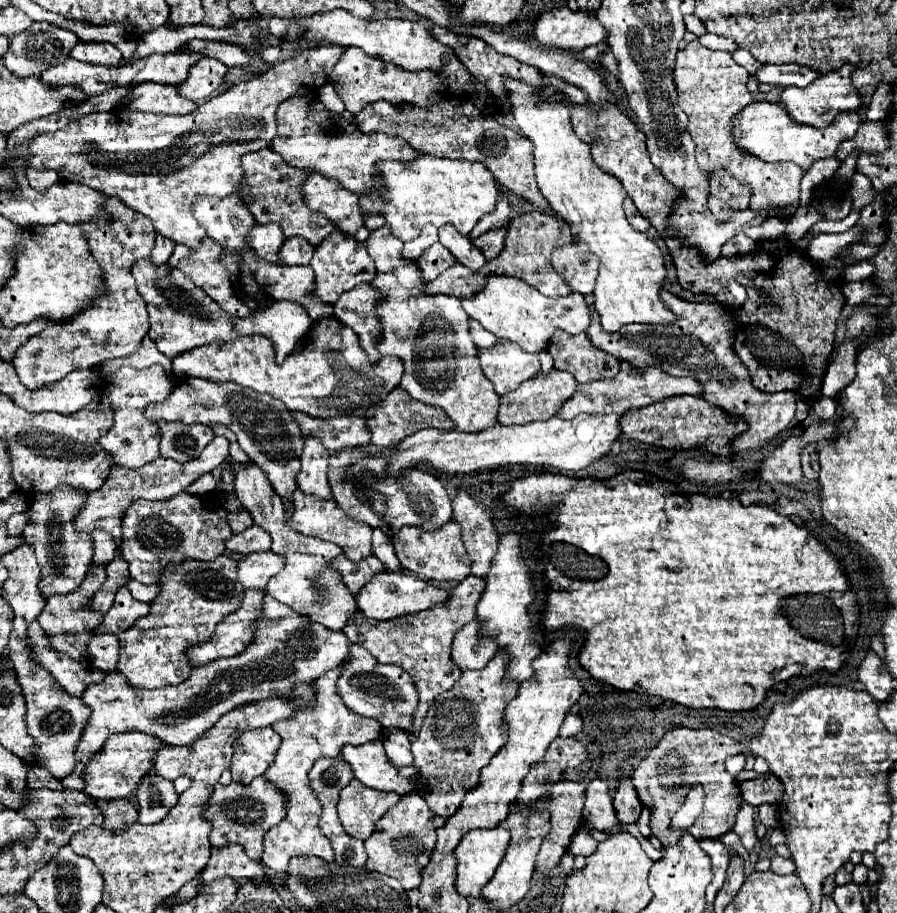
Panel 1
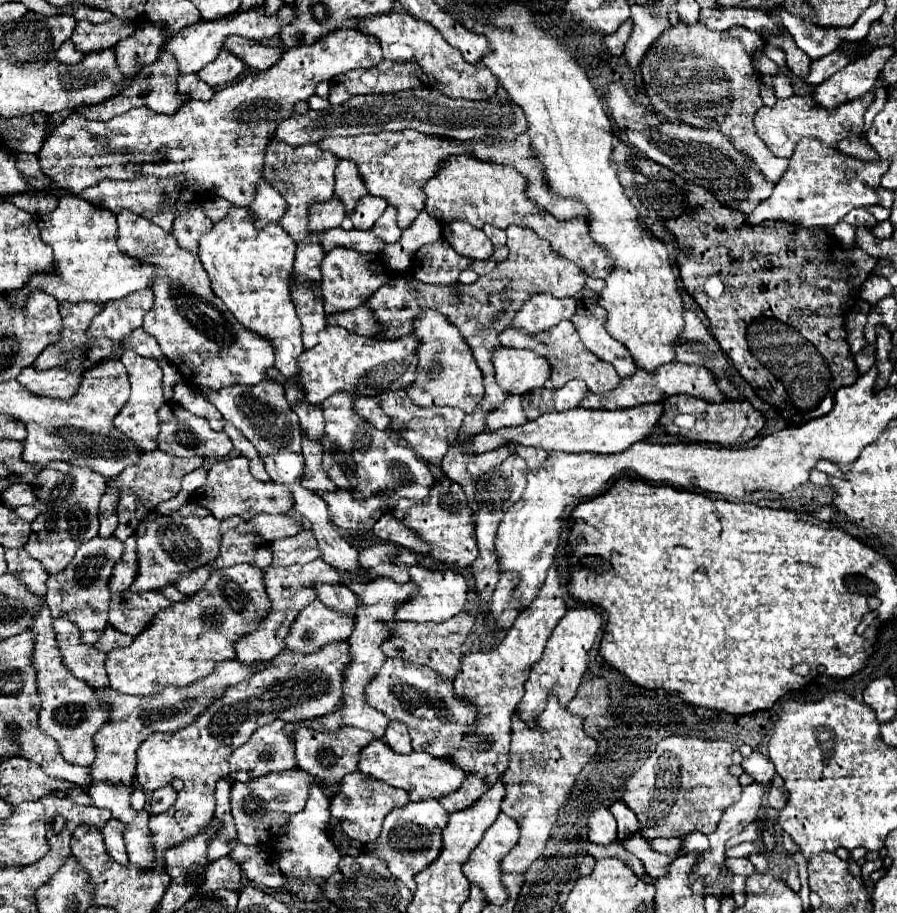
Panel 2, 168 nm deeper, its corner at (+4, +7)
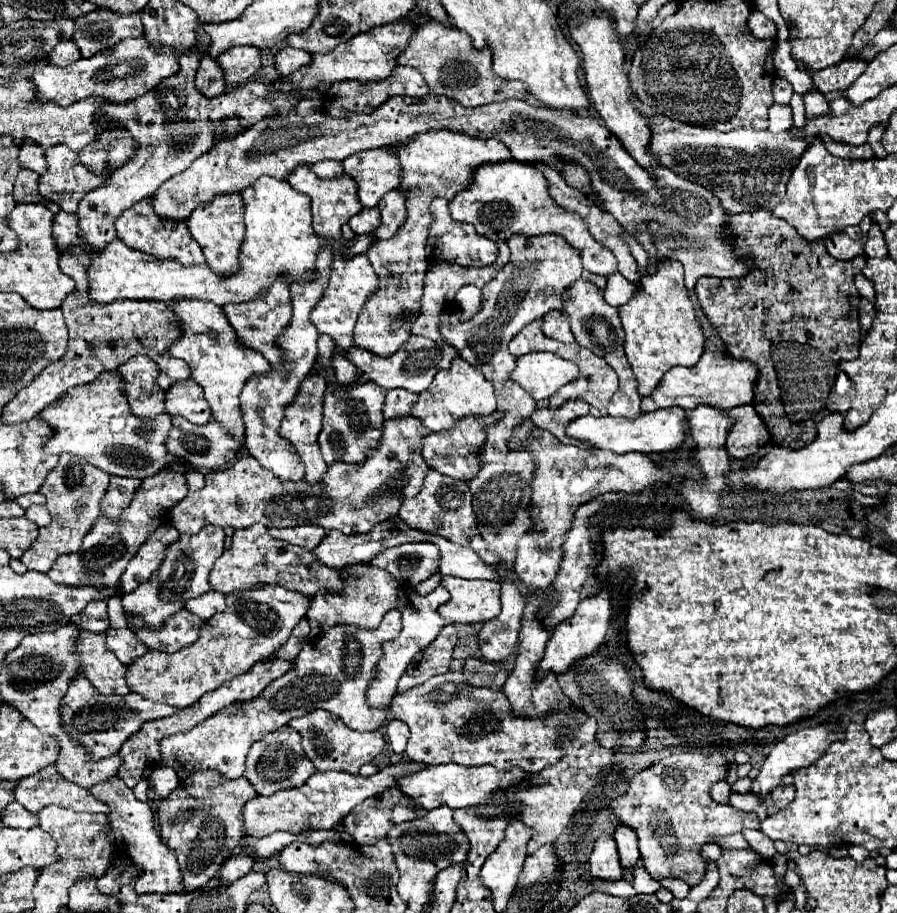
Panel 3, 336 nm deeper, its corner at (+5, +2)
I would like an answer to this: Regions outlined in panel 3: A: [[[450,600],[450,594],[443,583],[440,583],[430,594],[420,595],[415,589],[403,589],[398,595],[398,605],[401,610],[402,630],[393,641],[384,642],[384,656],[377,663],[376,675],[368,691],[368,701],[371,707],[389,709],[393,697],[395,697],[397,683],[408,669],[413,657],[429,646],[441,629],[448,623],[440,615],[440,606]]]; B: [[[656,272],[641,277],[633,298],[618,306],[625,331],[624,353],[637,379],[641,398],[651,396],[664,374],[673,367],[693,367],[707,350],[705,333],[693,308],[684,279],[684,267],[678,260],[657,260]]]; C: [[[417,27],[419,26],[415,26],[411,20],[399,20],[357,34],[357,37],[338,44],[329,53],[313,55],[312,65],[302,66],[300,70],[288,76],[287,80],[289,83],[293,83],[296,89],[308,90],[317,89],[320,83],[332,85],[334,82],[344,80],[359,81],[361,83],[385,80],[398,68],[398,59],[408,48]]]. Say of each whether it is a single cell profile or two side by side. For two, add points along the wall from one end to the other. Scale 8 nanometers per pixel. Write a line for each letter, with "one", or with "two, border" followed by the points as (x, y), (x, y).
A: one
B: one
C: one

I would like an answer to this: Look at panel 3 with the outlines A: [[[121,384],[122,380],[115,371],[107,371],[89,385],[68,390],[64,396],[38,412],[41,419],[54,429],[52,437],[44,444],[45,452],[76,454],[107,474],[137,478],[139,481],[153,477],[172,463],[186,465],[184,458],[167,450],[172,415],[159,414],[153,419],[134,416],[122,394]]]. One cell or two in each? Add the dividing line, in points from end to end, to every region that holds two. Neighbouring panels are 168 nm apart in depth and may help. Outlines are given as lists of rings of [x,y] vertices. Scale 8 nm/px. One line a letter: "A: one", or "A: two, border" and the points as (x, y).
A: one

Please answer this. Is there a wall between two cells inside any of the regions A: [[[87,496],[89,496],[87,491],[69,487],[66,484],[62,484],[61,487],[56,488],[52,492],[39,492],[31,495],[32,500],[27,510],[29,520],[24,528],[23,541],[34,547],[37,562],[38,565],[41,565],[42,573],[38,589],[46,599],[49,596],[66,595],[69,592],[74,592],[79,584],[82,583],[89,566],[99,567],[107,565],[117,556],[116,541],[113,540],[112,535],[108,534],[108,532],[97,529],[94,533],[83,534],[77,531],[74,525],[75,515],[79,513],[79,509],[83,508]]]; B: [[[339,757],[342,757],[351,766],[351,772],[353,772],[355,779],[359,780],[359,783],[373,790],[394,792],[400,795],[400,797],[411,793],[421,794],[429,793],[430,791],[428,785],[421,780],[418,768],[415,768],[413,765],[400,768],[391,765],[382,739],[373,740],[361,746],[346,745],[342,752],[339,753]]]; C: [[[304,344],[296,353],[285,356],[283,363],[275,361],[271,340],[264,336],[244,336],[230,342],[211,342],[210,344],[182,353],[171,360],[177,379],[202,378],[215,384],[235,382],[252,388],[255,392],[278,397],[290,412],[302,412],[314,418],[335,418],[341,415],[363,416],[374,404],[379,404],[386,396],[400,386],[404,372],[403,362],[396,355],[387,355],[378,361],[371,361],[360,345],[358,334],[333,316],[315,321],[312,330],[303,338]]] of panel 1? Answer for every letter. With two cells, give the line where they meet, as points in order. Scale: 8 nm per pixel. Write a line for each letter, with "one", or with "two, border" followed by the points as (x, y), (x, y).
A: two, border (93, 533), (92, 549), (90, 565)
B: one
C: one

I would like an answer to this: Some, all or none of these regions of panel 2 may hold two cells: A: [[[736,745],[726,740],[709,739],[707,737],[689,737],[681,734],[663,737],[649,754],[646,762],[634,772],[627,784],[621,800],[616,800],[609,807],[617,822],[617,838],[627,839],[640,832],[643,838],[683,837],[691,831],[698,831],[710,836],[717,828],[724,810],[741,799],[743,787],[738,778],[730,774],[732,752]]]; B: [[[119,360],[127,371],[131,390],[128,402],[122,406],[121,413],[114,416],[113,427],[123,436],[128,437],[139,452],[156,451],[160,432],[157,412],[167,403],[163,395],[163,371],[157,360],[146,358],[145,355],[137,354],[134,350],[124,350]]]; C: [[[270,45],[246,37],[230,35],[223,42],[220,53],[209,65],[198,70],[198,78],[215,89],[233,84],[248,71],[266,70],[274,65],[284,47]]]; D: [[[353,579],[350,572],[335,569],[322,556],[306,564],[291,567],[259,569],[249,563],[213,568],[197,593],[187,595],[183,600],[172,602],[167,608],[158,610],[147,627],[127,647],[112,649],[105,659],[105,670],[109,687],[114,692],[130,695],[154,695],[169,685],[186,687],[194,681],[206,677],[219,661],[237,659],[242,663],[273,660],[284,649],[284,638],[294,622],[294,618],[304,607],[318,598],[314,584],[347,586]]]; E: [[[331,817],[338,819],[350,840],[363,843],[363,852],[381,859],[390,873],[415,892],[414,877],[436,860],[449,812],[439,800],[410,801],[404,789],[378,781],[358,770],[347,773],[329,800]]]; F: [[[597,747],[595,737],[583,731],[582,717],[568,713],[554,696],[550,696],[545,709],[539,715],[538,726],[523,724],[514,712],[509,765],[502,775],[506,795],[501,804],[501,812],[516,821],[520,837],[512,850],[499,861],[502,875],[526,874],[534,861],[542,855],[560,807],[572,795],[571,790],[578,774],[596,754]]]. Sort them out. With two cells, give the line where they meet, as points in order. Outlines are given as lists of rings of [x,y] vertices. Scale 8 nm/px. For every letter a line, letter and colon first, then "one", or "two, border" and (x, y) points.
A: two, border (621, 799), (635, 814), (639, 824), (639, 831)
B: one
C: two, border (223, 47), (237, 56), (248, 70)
D: two, border (265, 570), (262, 582), (269, 607), (254, 628), (242, 634), (232, 644), (235, 658)
E: two, border (409, 801), (393, 808), (383, 819), (380, 831), (375, 839), (363, 844)
F: one

